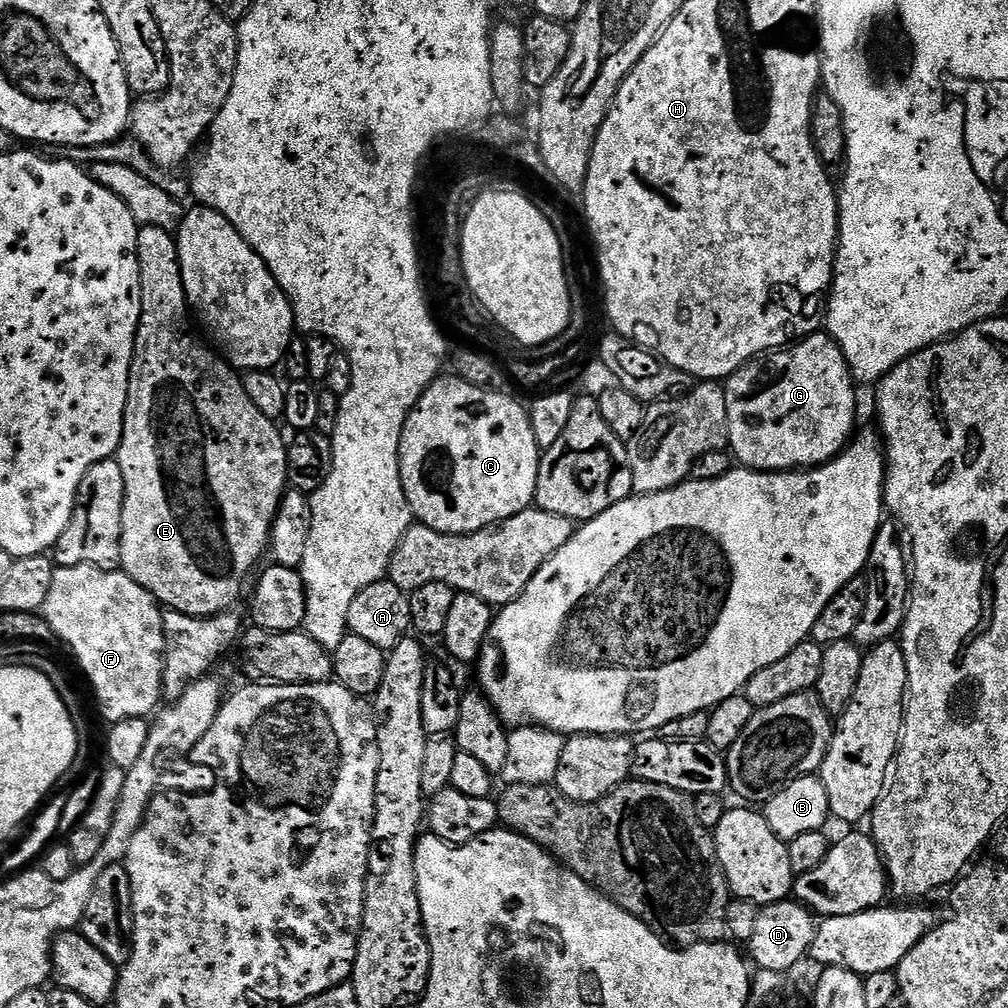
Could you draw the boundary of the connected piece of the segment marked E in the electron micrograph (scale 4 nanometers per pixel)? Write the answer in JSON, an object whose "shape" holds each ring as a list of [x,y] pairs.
{"shape":[[[141,227],[138,234],[138,266],[140,267],[142,310],[132,355],[124,429],[120,439],[120,448],[114,457],[122,466],[122,482],[126,482],[126,494],[122,506],[120,568],[130,578],[134,578],[134,582],[138,582],[138,586],[145,588],[156,599],[157,604],[165,609],[201,618],[219,616],[232,610],[228,608],[234,607],[239,602],[248,575],[252,571],[254,571],[253,573],[257,571],[256,563],[269,551],[272,539],[272,519],[276,516],[280,499],[289,487],[288,444],[286,436],[284,440],[283,434],[280,433],[281,425],[262,414],[262,411],[258,410],[257,406],[251,402],[237,369],[233,368],[223,355],[217,354],[207,343],[204,345],[196,337],[196,332],[192,329],[193,321],[190,319],[188,295],[184,292],[175,235],[171,231],[158,227]]]}

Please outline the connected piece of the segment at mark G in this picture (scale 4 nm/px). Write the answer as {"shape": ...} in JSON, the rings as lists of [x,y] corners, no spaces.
{"shape":[[[827,331],[811,333],[791,346],[765,352],[755,360],[749,360],[728,377],[723,389],[728,415],[728,448],[731,455],[745,468],[754,468],[757,472],[815,468],[839,456],[853,439],[857,427],[858,385],[852,378],[842,350]]]}

